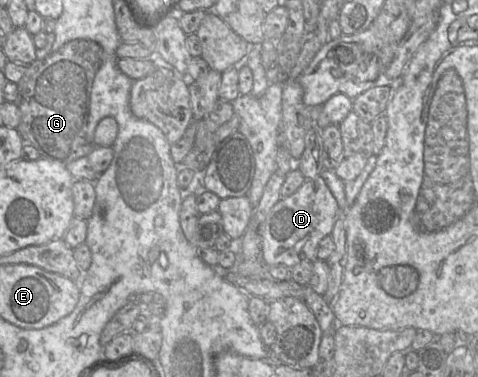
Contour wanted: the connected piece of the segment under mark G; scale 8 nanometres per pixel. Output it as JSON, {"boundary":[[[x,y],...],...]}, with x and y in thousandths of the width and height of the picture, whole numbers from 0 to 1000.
{"boundary":[[[155,103],[54,172],[48,204],[33,220],[33,276],[44,294],[44,321],[33,342],[50,379],[84,406],[84,419],[140,438],[157,422],[182,416],[197,395],[197,379],[182,371],[182,334],[195,215],[215,167],[218,133],[207,114],[192,103]]]}

